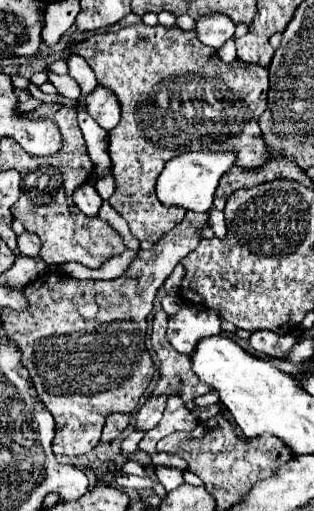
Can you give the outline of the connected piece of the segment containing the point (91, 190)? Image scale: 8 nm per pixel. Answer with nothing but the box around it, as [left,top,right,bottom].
[72,181,102,217]

